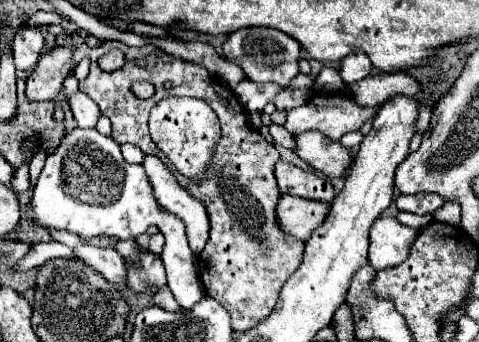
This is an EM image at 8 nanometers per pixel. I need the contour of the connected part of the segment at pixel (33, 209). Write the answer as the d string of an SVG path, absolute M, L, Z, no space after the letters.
M95 129L69 131L59 149L47 157L37 187L33 189L29 215L41 227L67 229L79 237L105 233L121 239L135 239L149 227L157 227L165 235L167 287L177 303L183 309L191 309L201 297L205 297L195 255L187 245L183 221L173 217L167 209L161 209L159 201L153 199L153 185L143 165L127 163L121 155L119 143Z

